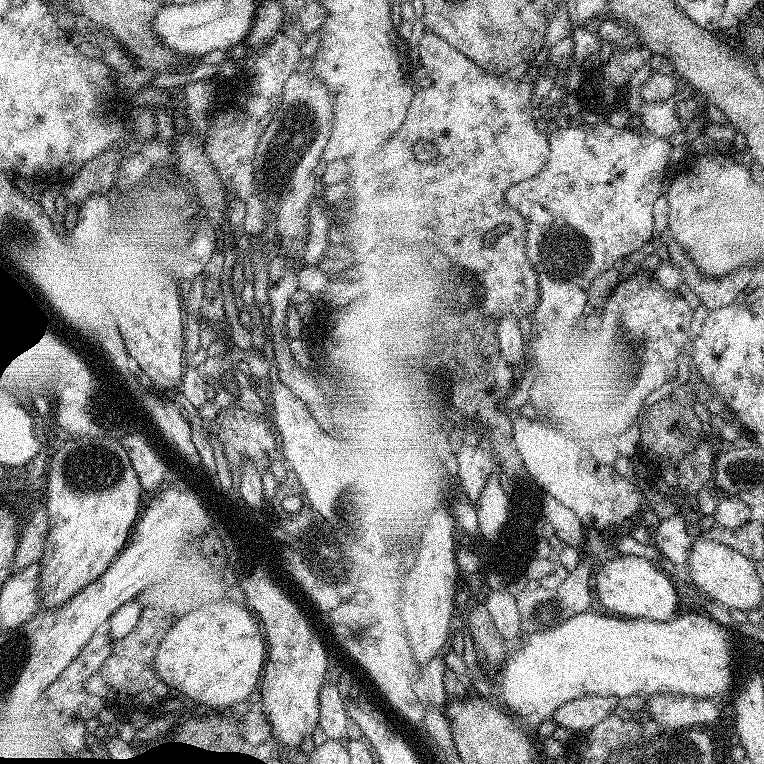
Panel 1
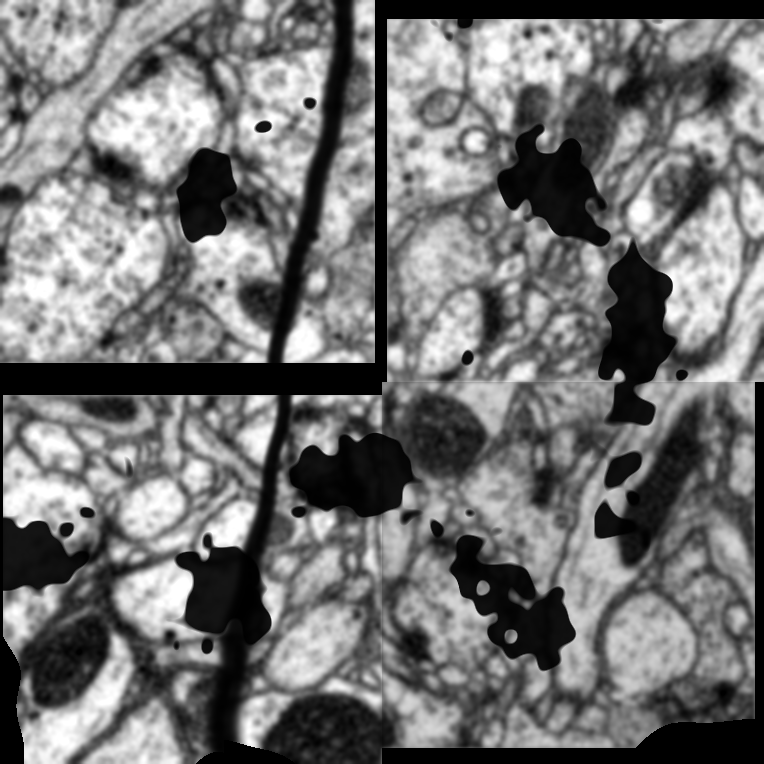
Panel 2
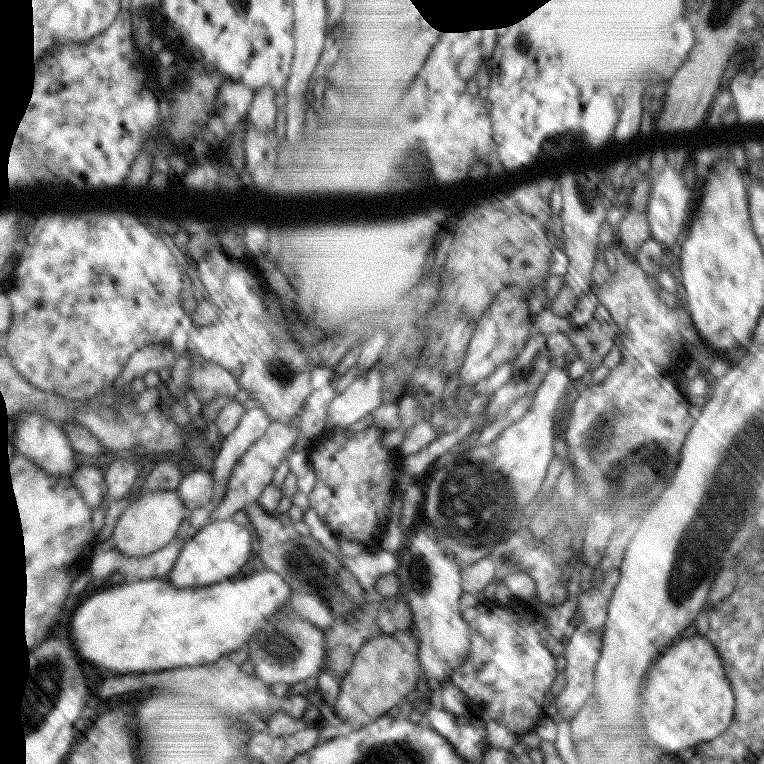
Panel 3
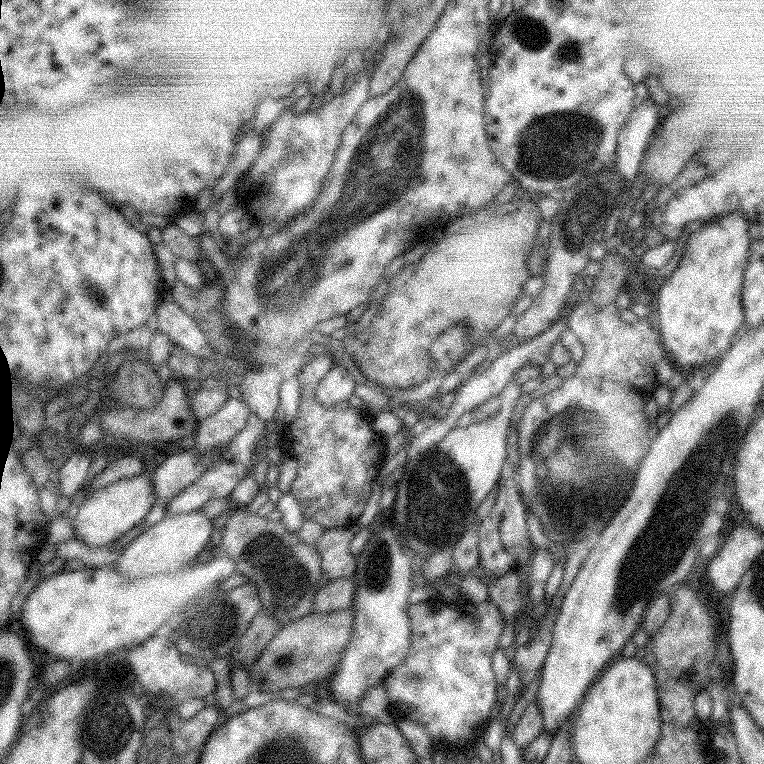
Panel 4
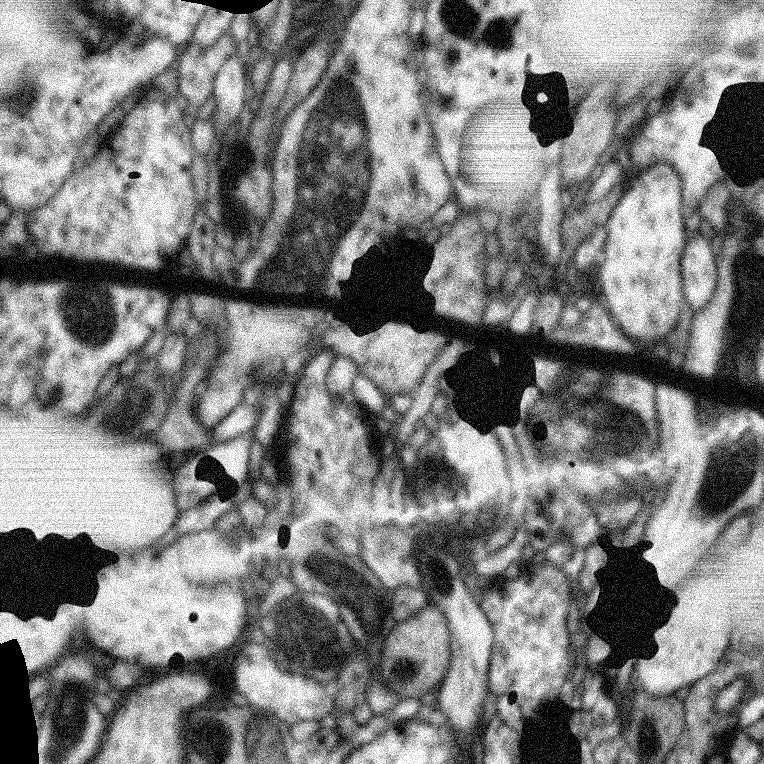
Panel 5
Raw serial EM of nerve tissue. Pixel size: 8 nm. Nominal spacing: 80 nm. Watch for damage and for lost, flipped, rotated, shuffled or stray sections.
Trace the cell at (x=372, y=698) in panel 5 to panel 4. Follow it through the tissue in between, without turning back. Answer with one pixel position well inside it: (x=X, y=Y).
(x=289, y=575)

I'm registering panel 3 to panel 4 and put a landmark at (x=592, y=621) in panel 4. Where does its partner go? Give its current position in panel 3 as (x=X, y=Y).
(x=654, y=599)

